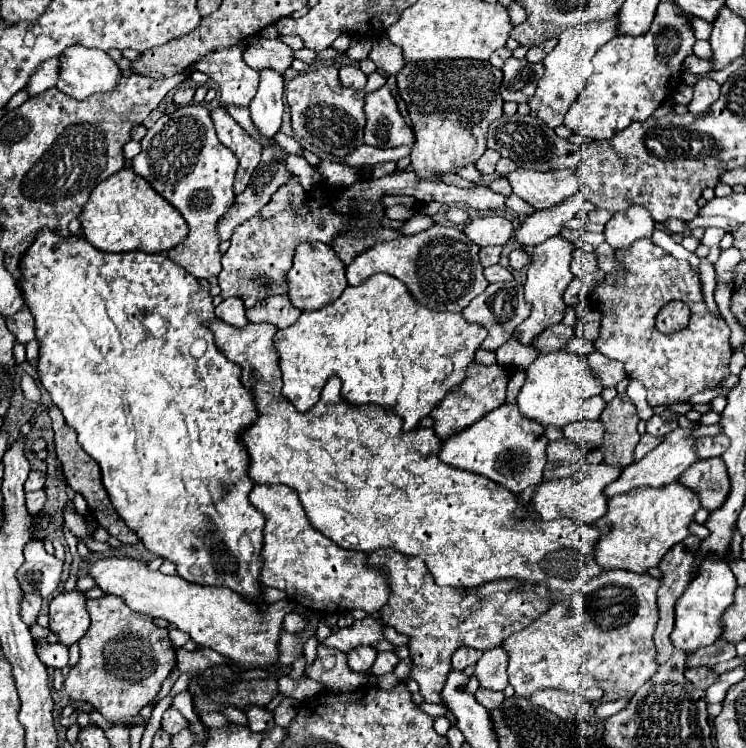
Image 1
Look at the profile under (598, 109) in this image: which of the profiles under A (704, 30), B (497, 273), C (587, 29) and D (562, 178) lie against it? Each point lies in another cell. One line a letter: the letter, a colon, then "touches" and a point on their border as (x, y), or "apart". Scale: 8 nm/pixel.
A: touches (692, 28)
B: apart
C: touches (588, 78)
D: apart

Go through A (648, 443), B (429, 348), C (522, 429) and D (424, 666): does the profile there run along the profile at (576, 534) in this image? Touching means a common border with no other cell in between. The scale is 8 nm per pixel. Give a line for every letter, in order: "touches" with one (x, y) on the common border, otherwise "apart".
A: apart
B: touches (322, 389)
C: touches (474, 473)
D: touches (465, 587)

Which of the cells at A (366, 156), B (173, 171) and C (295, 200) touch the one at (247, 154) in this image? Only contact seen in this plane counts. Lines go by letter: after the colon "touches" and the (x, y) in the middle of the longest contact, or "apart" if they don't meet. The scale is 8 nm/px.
A: apart
B: touches (228, 149)
C: apart

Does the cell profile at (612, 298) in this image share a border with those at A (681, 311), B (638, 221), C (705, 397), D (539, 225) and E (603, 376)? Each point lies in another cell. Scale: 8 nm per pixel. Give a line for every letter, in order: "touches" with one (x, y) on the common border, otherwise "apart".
A: touches (675, 331)
B: touches (632, 242)
C: touches (699, 392)
D: apart
E: touches (613, 359)

